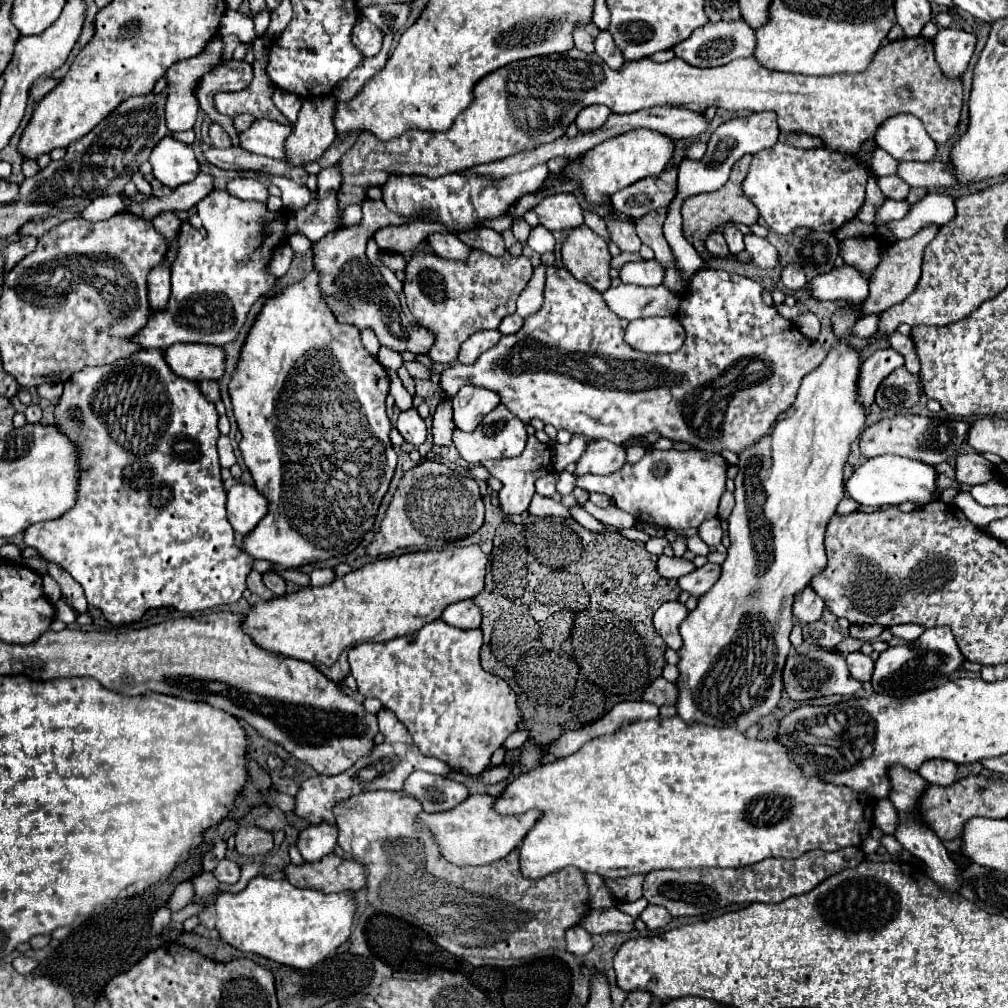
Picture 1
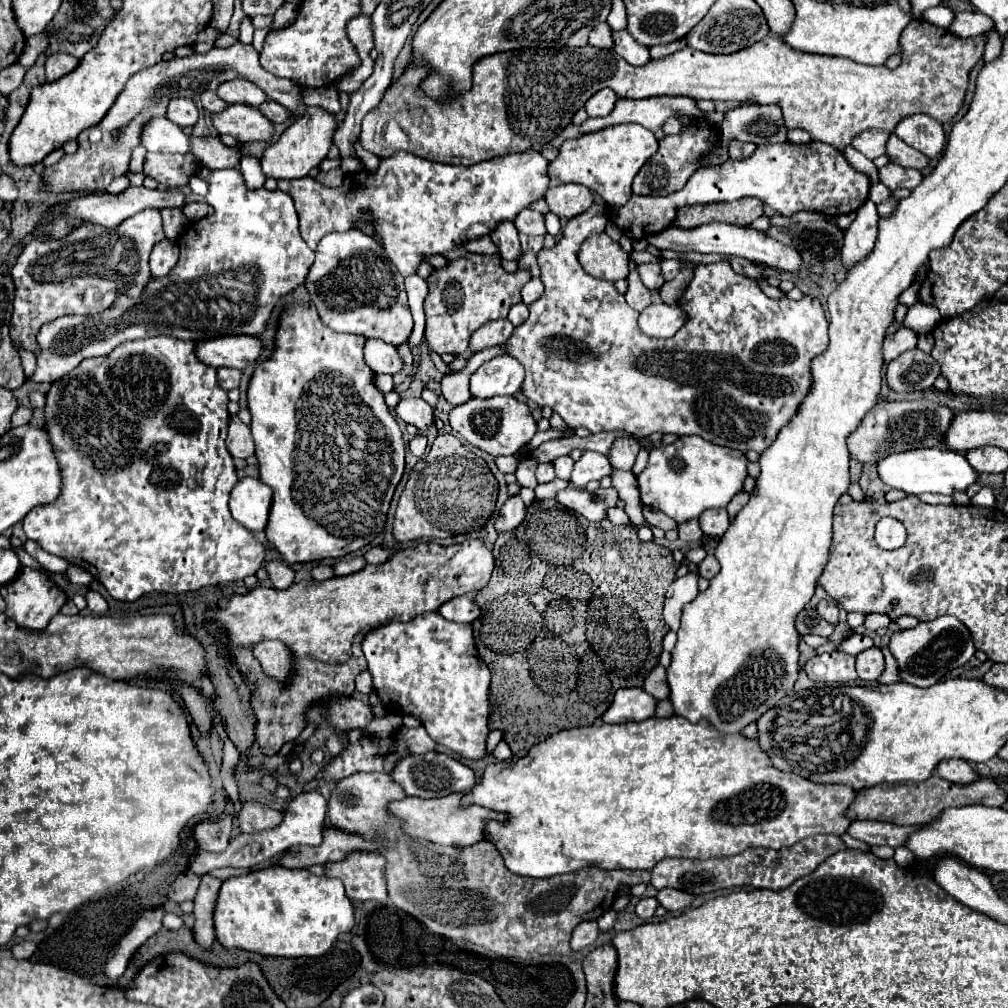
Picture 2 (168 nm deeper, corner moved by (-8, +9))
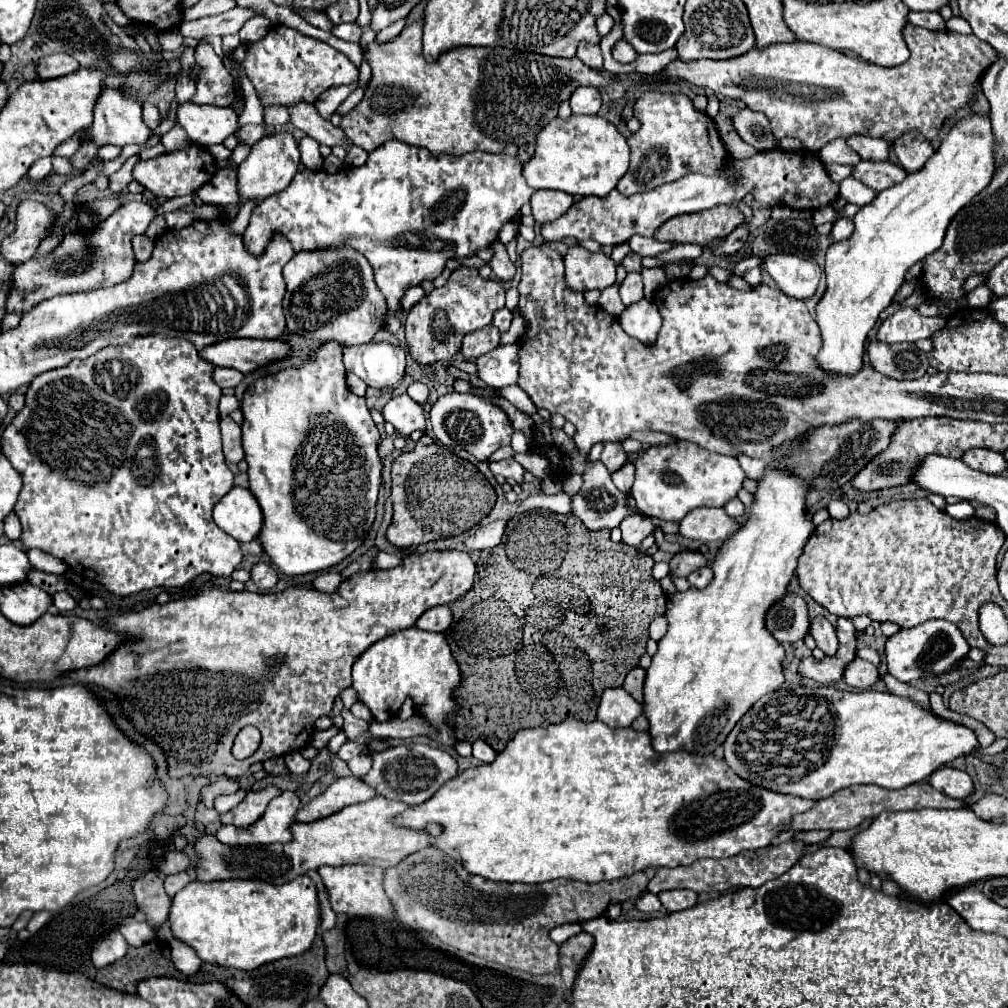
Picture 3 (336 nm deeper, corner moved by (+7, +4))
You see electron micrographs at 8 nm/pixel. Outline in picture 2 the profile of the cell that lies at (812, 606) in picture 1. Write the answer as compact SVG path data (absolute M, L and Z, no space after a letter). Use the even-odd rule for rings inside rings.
M820 601L816 609L818 609L818 613L820 613L822 619L826 619L832 625L838 625L838 605L836 603L832 603L832 601Z

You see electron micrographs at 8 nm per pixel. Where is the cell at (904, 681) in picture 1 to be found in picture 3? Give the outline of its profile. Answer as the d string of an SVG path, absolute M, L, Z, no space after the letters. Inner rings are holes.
M927 620L915 628L899 630L885 644L887 670L899 682L921 680L925 678L927 672L933 672L937 676L947 674L957 660L967 656L967 652L969 652L969 644L965 642L961 630L947 620Z

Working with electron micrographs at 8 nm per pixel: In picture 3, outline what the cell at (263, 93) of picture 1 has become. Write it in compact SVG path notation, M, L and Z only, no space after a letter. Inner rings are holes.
M205 40L195 48L195 60L201 66L201 76L197 78L197 92L193 96L195 104L211 106L231 106L235 100L235 86L223 60L215 54L213 46Z

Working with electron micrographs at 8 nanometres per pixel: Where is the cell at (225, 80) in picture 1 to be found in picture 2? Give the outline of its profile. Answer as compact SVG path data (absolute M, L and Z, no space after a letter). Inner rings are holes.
M236 41L226 49L210 49L204 55L192 53L188 57L160 61L128 79L124 91L114 101L104 121L80 133L80 149L74 155L64 155L56 165L44 169L44 195L54 197L58 193L70 191L106 189L114 177L120 177L128 171L130 153L140 143L140 129L144 127L144 121L148 121L148 117L164 117L168 101L174 97L194 97L200 95L204 89L216 91L220 83L232 79L248 79L256 83L268 95L268 99L284 105L286 109L296 113L296 117L306 115L308 107L302 101L302 89L294 81L276 77L262 69L262 65L258 63L258 51L242 41Z

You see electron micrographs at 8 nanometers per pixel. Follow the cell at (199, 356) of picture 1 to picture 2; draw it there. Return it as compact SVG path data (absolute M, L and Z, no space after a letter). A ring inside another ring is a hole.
M228 335L196 343L196 355L204 359L206 365L212 365L216 369L220 367L244 369L246 365L254 363L260 357L260 353L262 339L252 335Z

